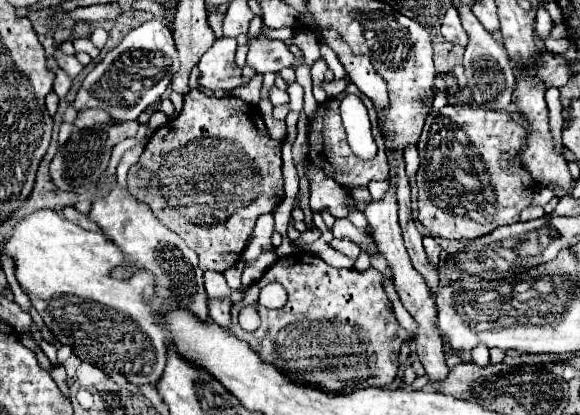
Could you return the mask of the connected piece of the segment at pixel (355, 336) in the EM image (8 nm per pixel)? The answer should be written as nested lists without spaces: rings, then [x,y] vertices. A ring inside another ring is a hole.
[[[297,250],[287,258],[279,258],[259,282],[255,282],[249,290],[247,296],[259,296],[261,288],[279,282],[287,290],[287,304],[277,310],[269,310],[261,306],[257,300],[249,302],[243,300],[231,308],[233,316],[233,334],[247,342],[251,350],[259,354],[259,358],[265,364],[275,366],[281,374],[285,374],[289,380],[295,384],[303,386],[313,386],[321,392],[327,394],[349,394],[359,388],[383,388],[393,382],[397,376],[397,358],[399,358],[399,348],[401,342],[407,338],[407,332],[399,326],[397,318],[393,316],[393,310],[387,308],[389,298],[383,290],[383,278],[385,274],[377,272],[375,268],[369,268],[365,272],[359,272],[355,268],[333,268],[327,262],[323,262],[319,256],[311,252]],[[243,306],[255,306],[261,318],[261,326],[255,332],[247,332],[239,326],[239,312]]]

